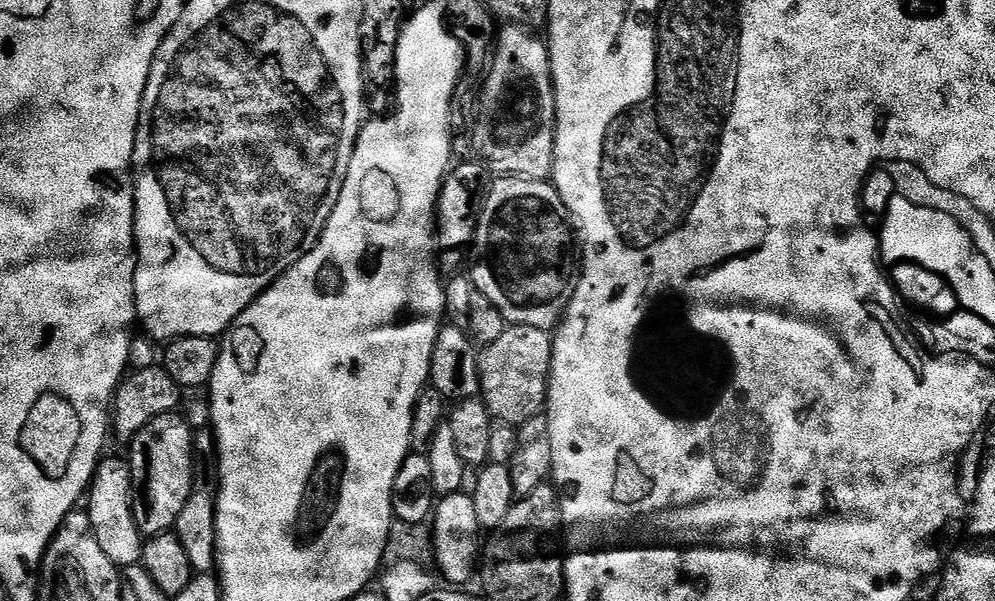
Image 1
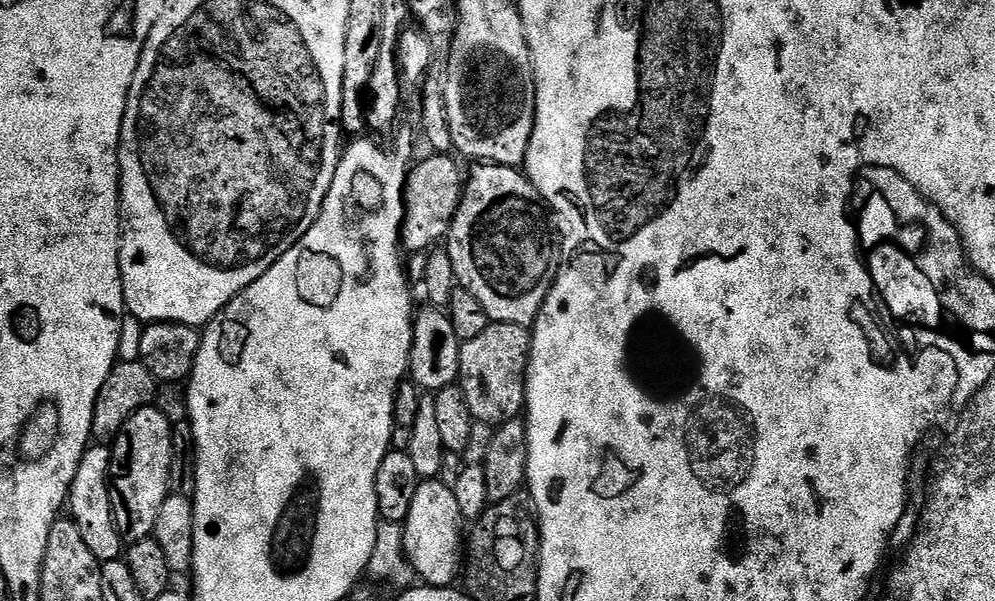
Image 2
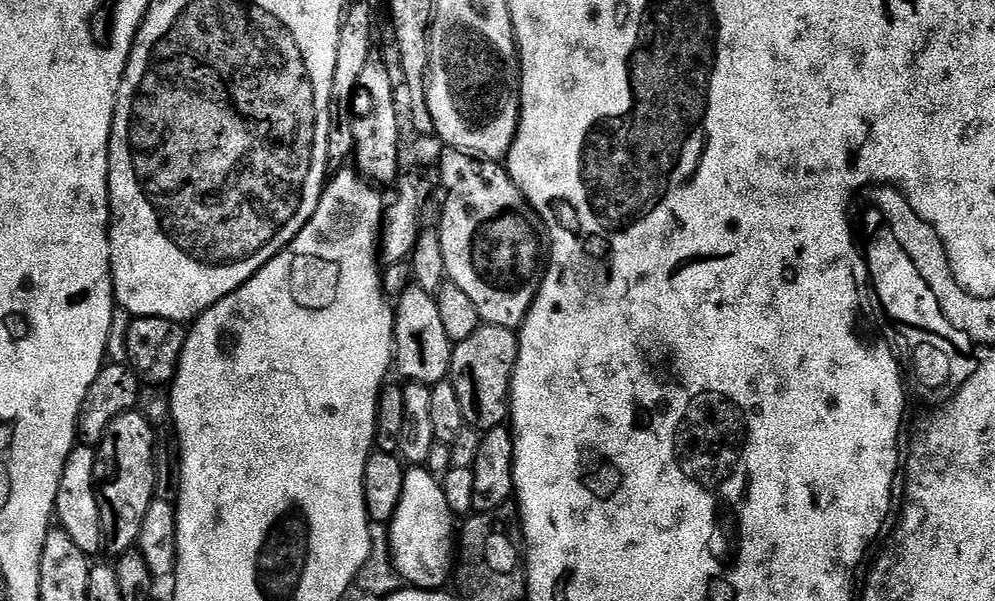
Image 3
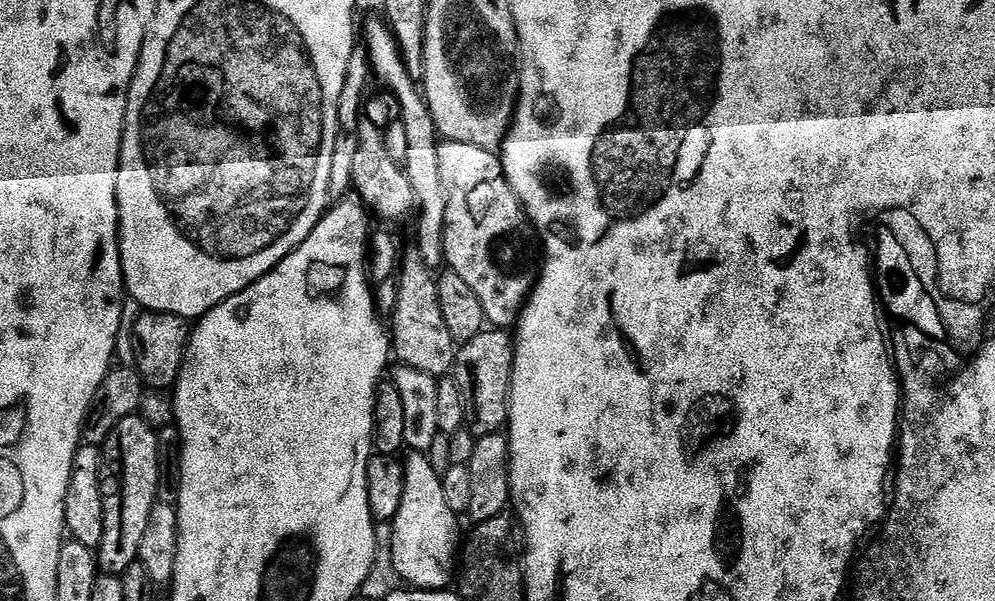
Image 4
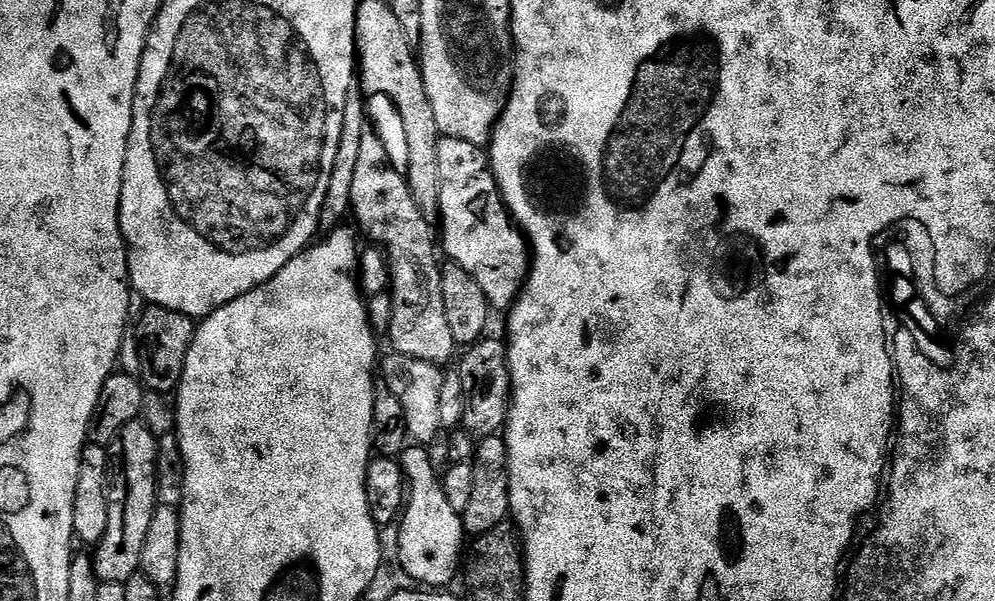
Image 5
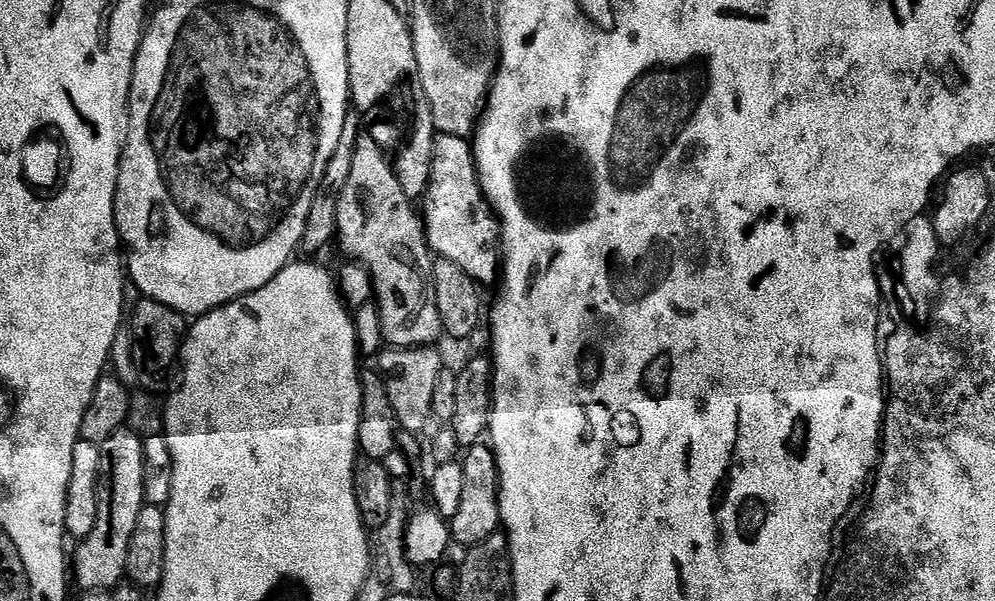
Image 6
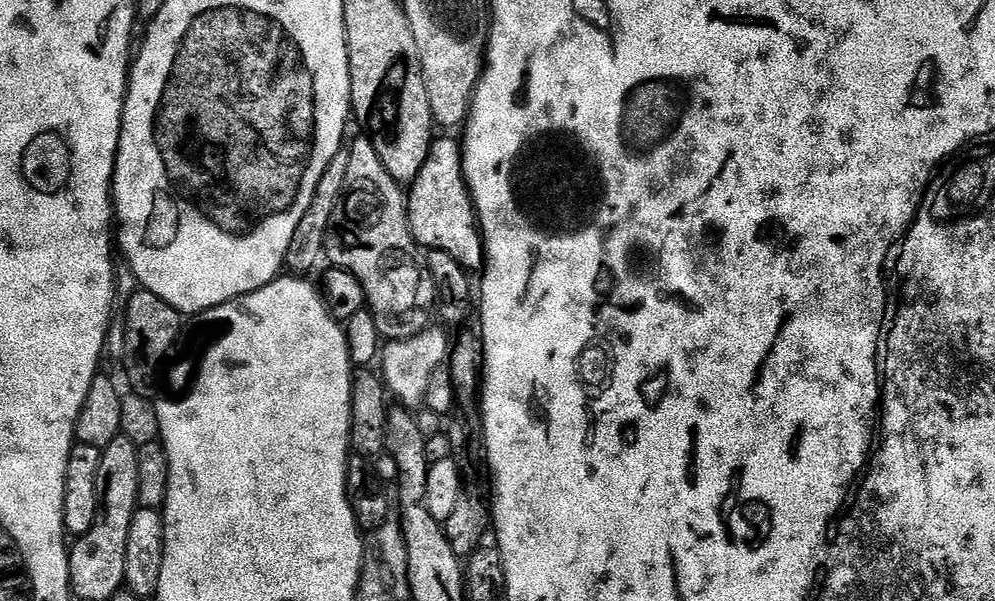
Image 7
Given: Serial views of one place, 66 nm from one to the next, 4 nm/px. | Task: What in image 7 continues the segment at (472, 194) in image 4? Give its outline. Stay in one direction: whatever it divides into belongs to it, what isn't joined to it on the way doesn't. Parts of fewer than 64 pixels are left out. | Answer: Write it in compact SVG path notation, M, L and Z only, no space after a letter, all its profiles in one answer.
M451 135L433 139L426 162L422 170L418 170L418 178L406 192L408 205L408 225L421 249L450 254L466 270L483 269L484 238L480 234L480 226L476 218L476 207L472 205L472 195L468 193L468 183L464 180L464 153L459 139L451 140Z

